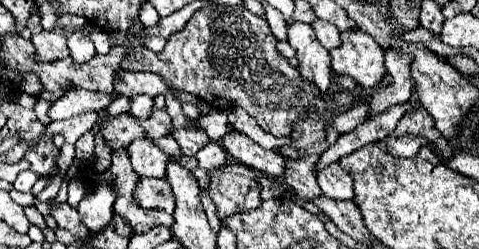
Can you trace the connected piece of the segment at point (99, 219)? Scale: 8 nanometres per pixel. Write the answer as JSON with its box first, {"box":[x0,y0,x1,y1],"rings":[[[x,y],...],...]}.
{"box":[77,186,115,232],"rings":[[[97,186],[95,190],[87,192],[77,206],[81,222],[91,232],[103,230],[103,226],[107,226],[107,222],[111,222],[113,218],[113,202],[115,202],[115,192],[105,186]]]}

